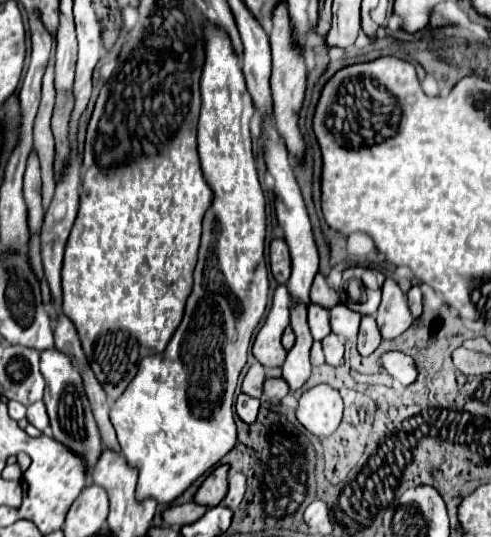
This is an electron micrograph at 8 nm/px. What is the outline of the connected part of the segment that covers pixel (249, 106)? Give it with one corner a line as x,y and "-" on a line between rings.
206,22
206,60
200,90
202,110
198,120
198,154
204,178
214,190
214,200
204,216
198,266
194,270
194,290
188,296
184,318
166,350
142,360
138,374
110,408
110,420
118,434
122,454
130,466
138,468
140,474
136,498
154,498
162,506
168,506
174,498
178,498
196,478
216,466
220,458
234,448
234,390
248,358
250,336
268,304
268,272
264,260
266,200
258,182
250,142
254,104
246,92
240,58
234,54
230,38
222,32
222,28
216,28
210,22

